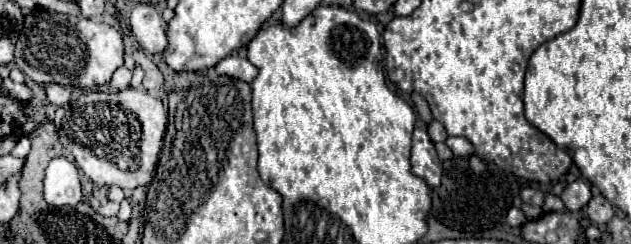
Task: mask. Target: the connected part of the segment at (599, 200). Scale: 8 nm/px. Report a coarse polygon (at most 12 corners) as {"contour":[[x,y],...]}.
{"contour":[[597,195],[587,205],[587,215],[601,225],[613,217],[613,205]]}

